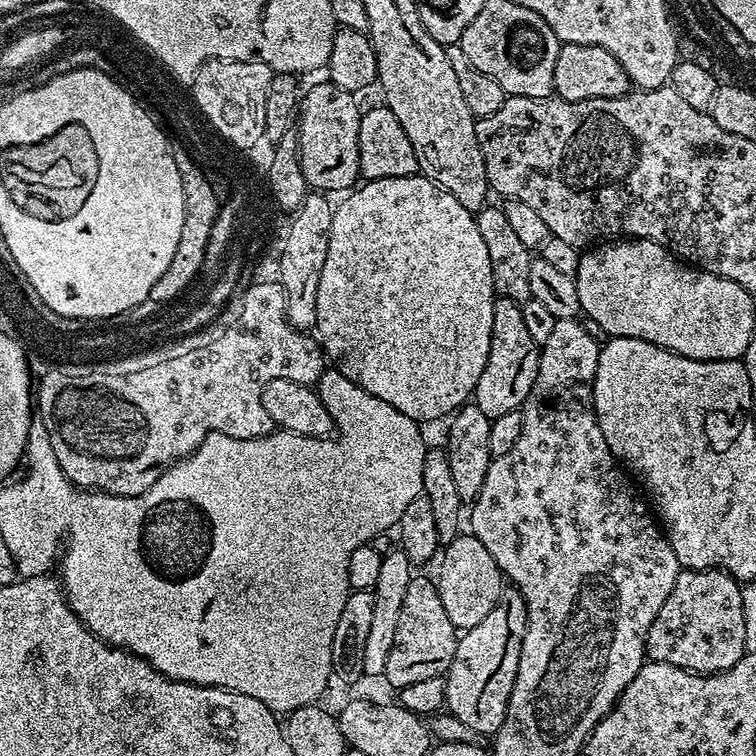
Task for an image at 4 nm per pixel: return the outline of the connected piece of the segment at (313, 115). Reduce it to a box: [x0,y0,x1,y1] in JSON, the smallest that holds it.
[298,82,362,194]

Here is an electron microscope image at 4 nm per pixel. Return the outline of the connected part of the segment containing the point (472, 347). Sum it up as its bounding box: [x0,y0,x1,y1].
[314,174,496,422]

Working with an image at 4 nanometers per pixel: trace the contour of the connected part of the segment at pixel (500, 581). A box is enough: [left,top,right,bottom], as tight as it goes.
[435,534,506,630]

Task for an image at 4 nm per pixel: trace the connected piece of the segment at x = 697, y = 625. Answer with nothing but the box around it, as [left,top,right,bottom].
[646,568,745,674]

